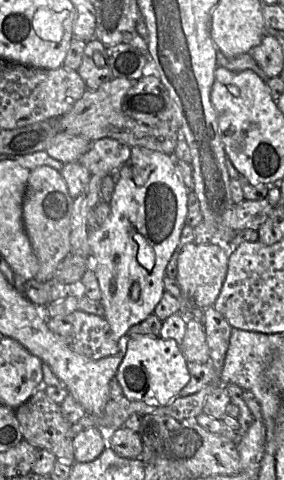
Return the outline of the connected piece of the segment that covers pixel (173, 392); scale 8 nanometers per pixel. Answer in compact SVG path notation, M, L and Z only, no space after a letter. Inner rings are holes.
M133 335L126 339L126 352L116 378L128 400L142 401L151 406L166 406L179 396L190 380L180 345L173 339L160 336Z

